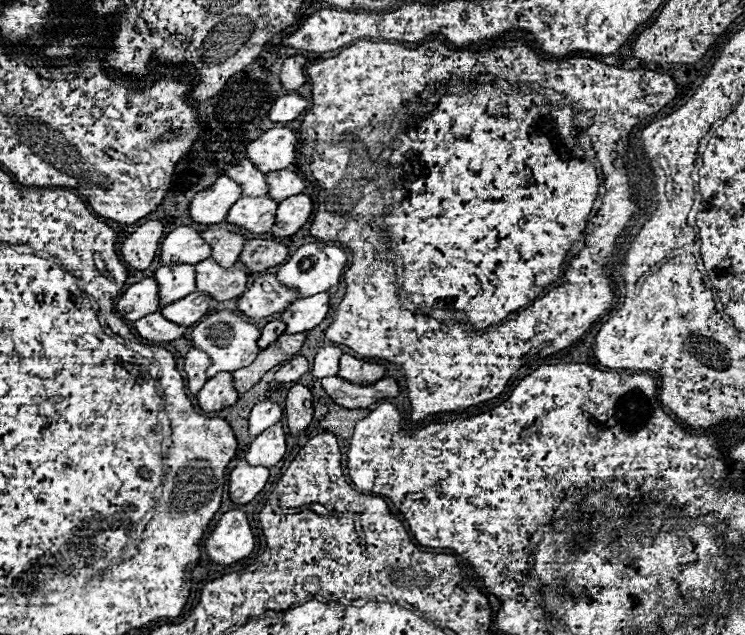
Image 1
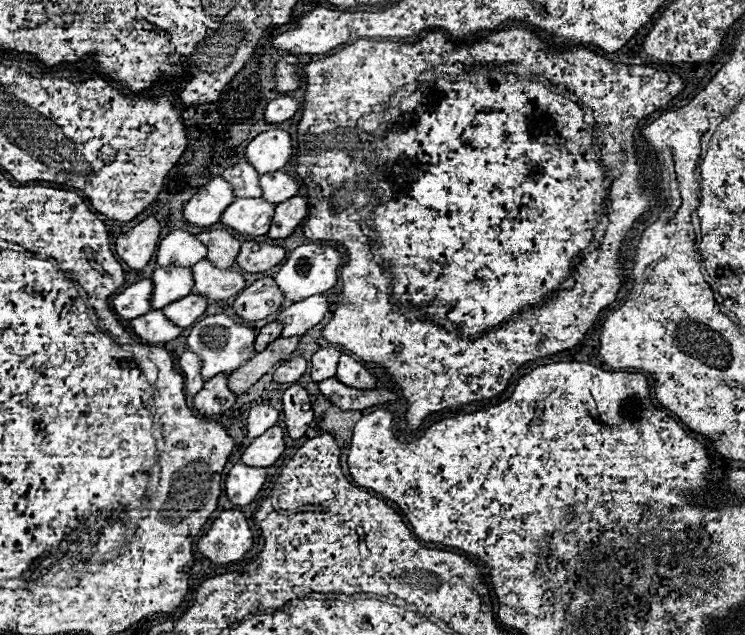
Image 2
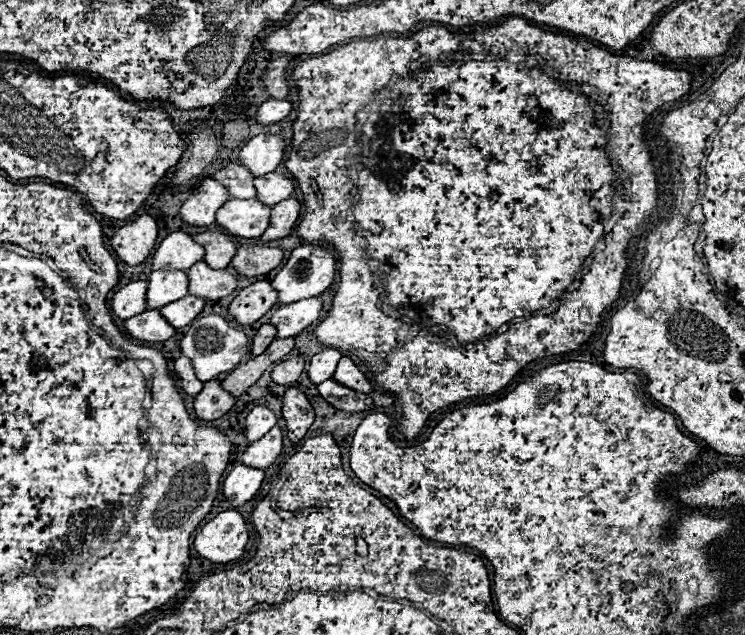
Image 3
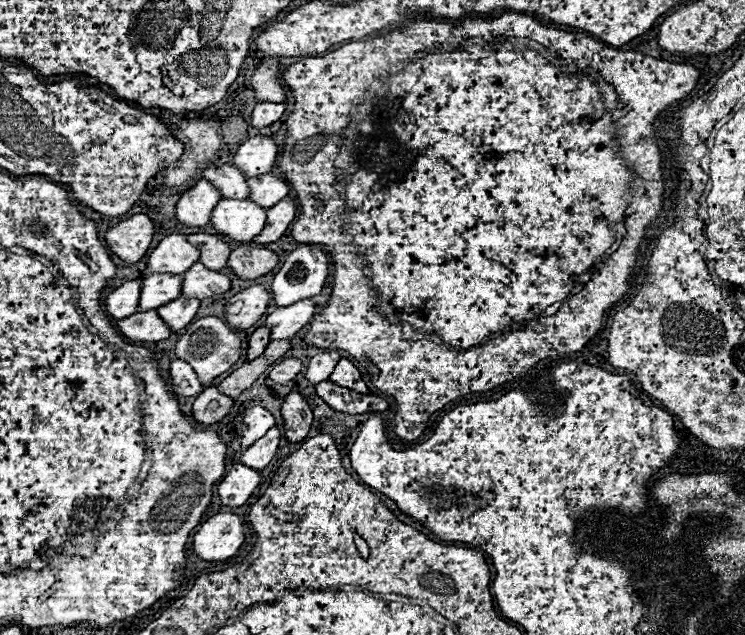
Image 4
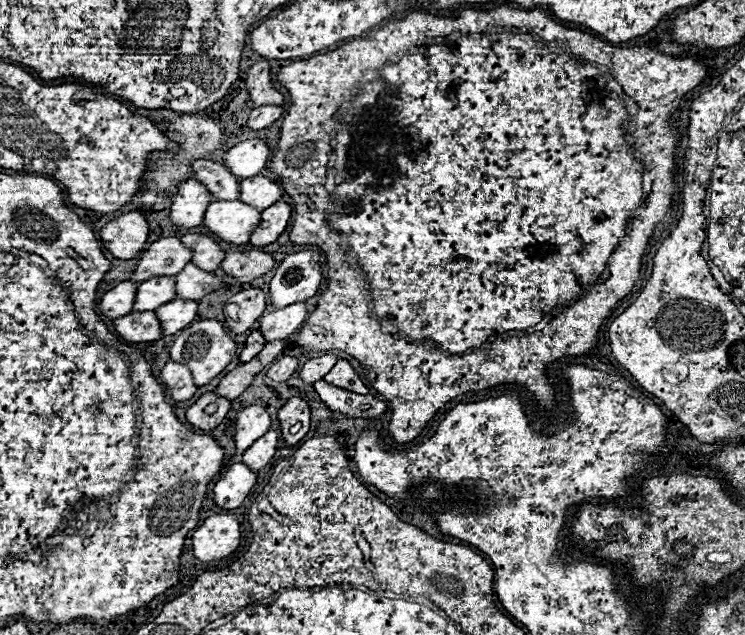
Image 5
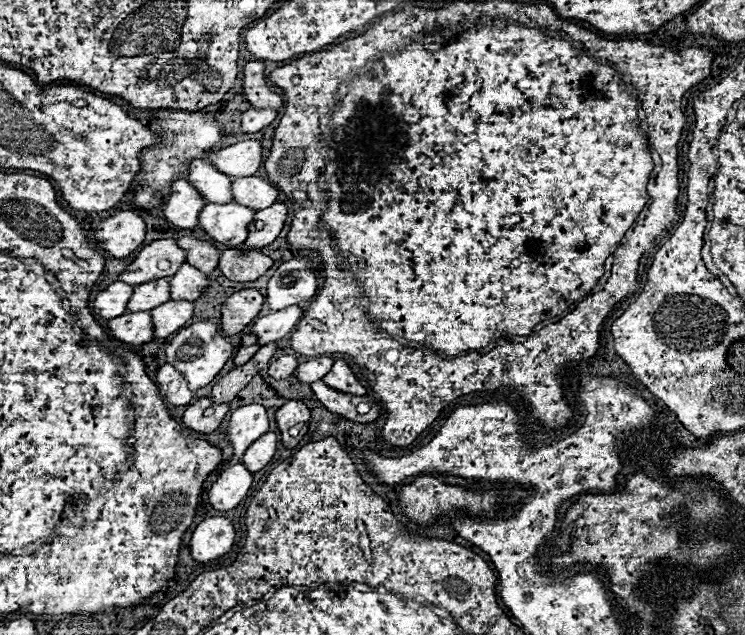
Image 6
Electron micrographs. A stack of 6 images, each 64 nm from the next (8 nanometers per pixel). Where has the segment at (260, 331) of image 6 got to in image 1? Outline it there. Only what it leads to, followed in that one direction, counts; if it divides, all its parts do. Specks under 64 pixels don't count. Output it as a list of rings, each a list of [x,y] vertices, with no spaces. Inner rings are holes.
[[[328,292],[296,300],[288,310],[282,312],[282,320],[288,324],[286,332],[308,332],[316,328],[326,318],[328,308],[330,308]]]

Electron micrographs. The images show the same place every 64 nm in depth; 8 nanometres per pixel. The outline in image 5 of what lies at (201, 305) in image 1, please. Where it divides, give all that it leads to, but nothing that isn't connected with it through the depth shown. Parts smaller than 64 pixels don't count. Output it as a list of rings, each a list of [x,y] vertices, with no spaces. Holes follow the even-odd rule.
[[[176,298],[172,302],[166,302],[162,304],[160,308],[156,308],[156,316],[162,324],[162,330],[166,336],[170,334],[176,334],[180,330],[184,330],[196,316],[196,306],[198,302],[196,300],[182,300],[182,298]]]

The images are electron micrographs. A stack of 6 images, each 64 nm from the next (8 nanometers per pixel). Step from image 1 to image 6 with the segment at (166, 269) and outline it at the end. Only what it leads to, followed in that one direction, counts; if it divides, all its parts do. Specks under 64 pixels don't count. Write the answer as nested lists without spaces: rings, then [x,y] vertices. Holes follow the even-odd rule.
[[[158,278],[158,280],[150,280],[150,282],[134,288],[128,310],[144,312],[144,310],[152,310],[168,300],[170,300],[170,282],[166,278]]]

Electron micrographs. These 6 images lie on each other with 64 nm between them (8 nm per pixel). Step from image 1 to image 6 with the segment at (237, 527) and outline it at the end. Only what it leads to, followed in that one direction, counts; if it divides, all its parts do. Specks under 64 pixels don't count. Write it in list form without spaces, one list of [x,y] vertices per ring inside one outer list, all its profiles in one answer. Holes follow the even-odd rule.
[[[212,516],[202,520],[190,540],[192,558],[198,562],[210,562],[228,554],[234,546],[234,524],[224,516]]]

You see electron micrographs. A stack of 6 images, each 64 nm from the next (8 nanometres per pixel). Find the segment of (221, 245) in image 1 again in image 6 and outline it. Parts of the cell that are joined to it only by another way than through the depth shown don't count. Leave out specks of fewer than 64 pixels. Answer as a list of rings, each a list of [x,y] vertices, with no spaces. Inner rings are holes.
[[[182,236],[176,242],[180,248],[186,250],[188,264],[192,264],[194,268],[198,268],[204,274],[212,274],[216,270],[218,260],[220,260],[220,250],[212,242],[198,240],[194,236]]]

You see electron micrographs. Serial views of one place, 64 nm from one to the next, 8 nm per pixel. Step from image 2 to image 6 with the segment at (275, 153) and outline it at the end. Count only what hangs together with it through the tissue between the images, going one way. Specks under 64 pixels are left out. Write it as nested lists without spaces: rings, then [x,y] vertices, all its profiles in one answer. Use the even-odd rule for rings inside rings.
[[[242,140],[208,156],[228,176],[254,176],[262,166],[262,144],[258,140]]]

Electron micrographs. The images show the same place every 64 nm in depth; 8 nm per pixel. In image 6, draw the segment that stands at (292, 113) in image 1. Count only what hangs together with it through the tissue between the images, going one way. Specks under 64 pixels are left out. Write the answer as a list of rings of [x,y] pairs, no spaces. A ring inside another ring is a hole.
[[[250,108],[242,114],[242,130],[244,132],[260,132],[262,128],[270,126],[278,116],[278,110],[276,108],[262,108],[262,110],[256,110],[256,108]]]

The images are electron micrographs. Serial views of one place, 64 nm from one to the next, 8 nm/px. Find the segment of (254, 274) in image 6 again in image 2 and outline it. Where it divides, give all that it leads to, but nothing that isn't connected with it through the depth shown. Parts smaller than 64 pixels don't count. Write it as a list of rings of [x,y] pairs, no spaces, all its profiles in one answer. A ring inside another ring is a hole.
[[[244,242],[240,248],[240,254],[236,258],[236,264],[250,274],[256,272],[266,272],[270,268],[274,268],[276,264],[280,264],[286,256],[286,250],[280,246],[270,246],[270,244],[262,244],[262,242]]]

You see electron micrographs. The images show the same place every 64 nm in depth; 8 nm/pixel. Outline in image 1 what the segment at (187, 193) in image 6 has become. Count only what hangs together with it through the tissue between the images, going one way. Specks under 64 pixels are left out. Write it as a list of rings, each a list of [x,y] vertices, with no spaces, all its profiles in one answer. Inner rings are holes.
[[[220,176],[212,186],[198,192],[190,202],[190,216],[198,224],[220,224],[228,216],[232,204],[240,200],[242,188],[228,176]]]

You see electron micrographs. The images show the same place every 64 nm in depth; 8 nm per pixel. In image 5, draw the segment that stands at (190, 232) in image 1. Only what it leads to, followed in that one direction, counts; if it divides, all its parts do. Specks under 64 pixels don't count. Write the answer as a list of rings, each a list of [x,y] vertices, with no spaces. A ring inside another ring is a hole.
[[[178,236],[160,238],[148,250],[142,252],[140,264],[132,280],[140,282],[152,276],[174,276],[190,260],[192,260],[192,250],[186,248]]]

